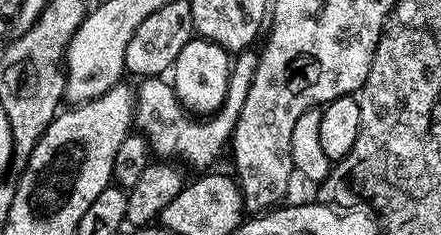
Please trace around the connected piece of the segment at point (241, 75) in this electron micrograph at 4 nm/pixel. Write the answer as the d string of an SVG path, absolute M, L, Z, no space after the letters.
M248 50L240 52L234 57L231 65L231 77L229 78L229 86L227 93L223 99L223 105L210 114L200 118L198 115L187 111L187 108L180 102L179 96L175 92L174 83L168 82L163 78L143 78L138 81L137 91L135 93L135 119L134 127L141 131L142 139L146 140L150 151L156 157L166 158L171 162L180 162L184 160L191 168L201 168L199 170L207 170L212 167L211 163L218 158L219 155L224 155L225 149L231 143L231 136L235 132L237 126L237 118L241 118L241 109L245 106L245 98L249 95L249 88L253 86L253 76L257 74L257 66L259 65L259 52Z

